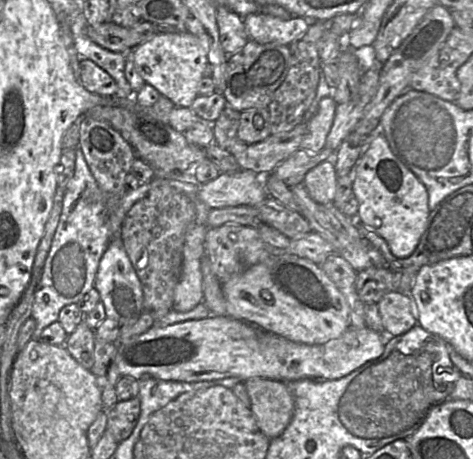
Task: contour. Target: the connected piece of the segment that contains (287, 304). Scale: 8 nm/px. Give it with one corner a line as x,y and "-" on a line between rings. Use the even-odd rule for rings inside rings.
295,254
270,255
221,285
229,317
253,324
290,341
322,345
349,327
349,307
336,285
312,261

